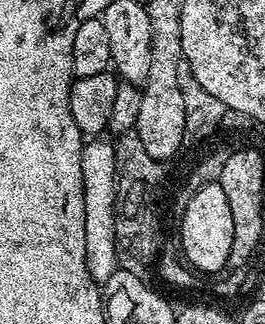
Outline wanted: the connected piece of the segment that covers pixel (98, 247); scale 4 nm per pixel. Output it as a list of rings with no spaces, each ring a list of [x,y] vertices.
[[[92,138],[87,141],[82,150],[82,186],[84,187],[84,201],[86,202],[86,266],[90,270],[90,278],[97,285],[108,283],[116,273],[115,235],[112,231],[112,218],[109,211],[112,204],[112,170],[115,168],[115,143],[108,138]]]

